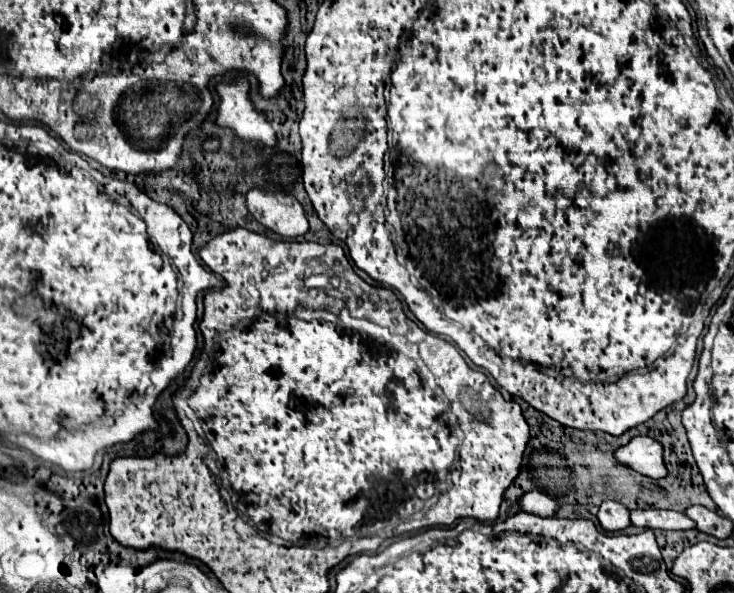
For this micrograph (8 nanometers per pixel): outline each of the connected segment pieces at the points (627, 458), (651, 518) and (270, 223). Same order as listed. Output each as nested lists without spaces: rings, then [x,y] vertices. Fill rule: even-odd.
[[[636,436],[626,446],[614,450],[616,462],[646,474],[650,478],[664,478],[666,466],[662,460],[662,446],[650,436]]]
[[[632,510],[630,512],[632,526],[638,528],[660,528],[660,530],[690,530],[694,522],[684,512],[674,510]]]
[[[252,188],[246,194],[246,208],[262,226],[280,236],[294,238],[306,234],[308,230],[308,220],[300,202],[282,204],[274,194]]]

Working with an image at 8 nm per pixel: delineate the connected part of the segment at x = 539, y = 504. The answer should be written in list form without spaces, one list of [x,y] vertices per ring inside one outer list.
[[[532,490],[532,492],[526,492],[518,500],[518,506],[520,506],[520,510],[530,512],[534,516],[552,516],[558,508],[558,502],[554,498],[550,498],[546,492]]]

